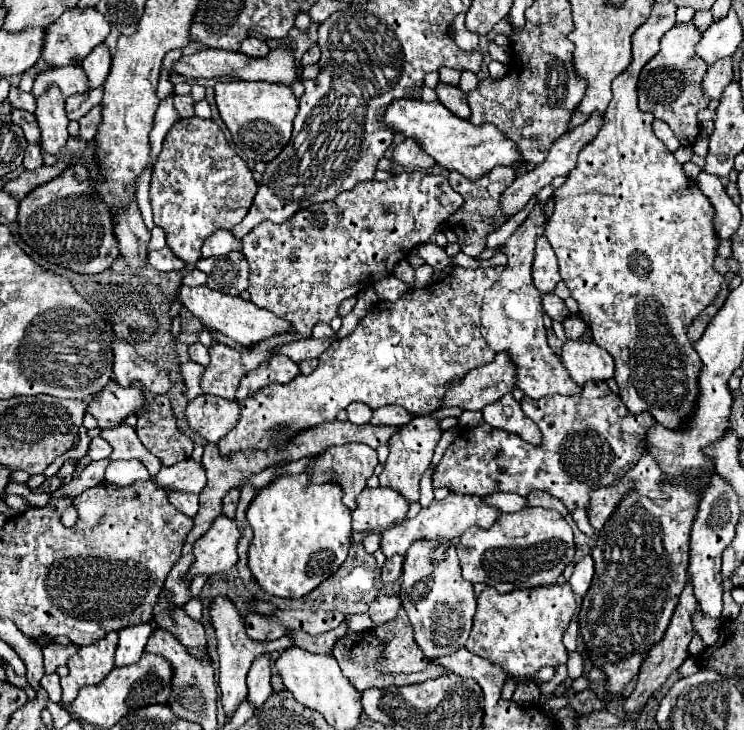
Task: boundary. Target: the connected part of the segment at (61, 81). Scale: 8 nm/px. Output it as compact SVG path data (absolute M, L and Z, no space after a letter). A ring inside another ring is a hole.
M63 66L63 68L55 68L51 72L39 74L35 80L33 94L39 96L41 92L45 92L49 88L49 84L57 84L65 96L83 94L83 92L91 90L87 84L87 74L83 74L81 66Z

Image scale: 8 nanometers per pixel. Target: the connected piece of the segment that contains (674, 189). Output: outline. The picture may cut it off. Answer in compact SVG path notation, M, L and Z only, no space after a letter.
M655 2L649 18L633 34L633 60L613 80L613 100L603 114L603 128L583 148L567 182L555 190L555 210L545 230L545 238L559 260L561 280L579 304L581 320L589 326L595 344L615 358L619 398L629 412L649 412L659 424L671 430L683 428L689 422L699 398L699 372L703 364L687 338L687 328L713 304L725 280L713 268L719 238L713 224L715 210L709 198L699 190L695 180L687 178L683 164L651 132L655 116L641 112L637 106L637 78L641 68L659 52L661 36L673 28L675 10L677 6L673 2Z

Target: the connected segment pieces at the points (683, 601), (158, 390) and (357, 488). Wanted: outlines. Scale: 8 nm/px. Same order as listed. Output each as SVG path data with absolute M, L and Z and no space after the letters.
M687 582L685 588L683 588L683 592L681 592L679 604L677 604L677 608L675 608L675 612L673 612L673 616L671 616L671 624L669 624L669 628L667 628L663 640L659 640L659 644L655 644L655 646L651 648L651 652L647 652L647 658L643 660L643 664L641 664L641 668L639 668L639 680L637 680L635 692L625 700L625 712L631 714L631 712L641 710L641 708L647 704L647 698L649 698L655 690L659 690L659 688L663 686L663 682L669 678L669 674L671 674L673 670L677 670L677 668L683 664L683 660L689 656L687 646L689 646L691 638L693 638L691 616L695 614L695 610L697 610L697 600L695 600L695 596L693 596L693 586L691 586L691 582Z
M115 338L113 352L115 352L113 374L119 386L129 388L135 382L141 382L145 390L153 394L167 394L167 390L171 388L169 376L161 368L157 368L153 362L143 360L131 344Z
M343 444L343 446L331 446L325 452L317 454L311 458L309 466L305 468L305 472L309 474L311 484L325 484L325 482L335 482L343 488L343 498L345 498L345 506L355 510L355 498L357 494L367 486L369 476L373 476L373 470L377 466L377 452L373 448L369 448L367 444Z

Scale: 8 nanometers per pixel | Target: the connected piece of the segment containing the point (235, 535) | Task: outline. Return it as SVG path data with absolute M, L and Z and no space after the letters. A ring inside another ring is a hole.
M225 514L217 516L207 534L203 534L195 542L195 562L189 570L189 578L195 578L197 574L221 574L229 568L233 568L239 560L237 556L237 544L239 544L241 532L237 528L237 522Z

